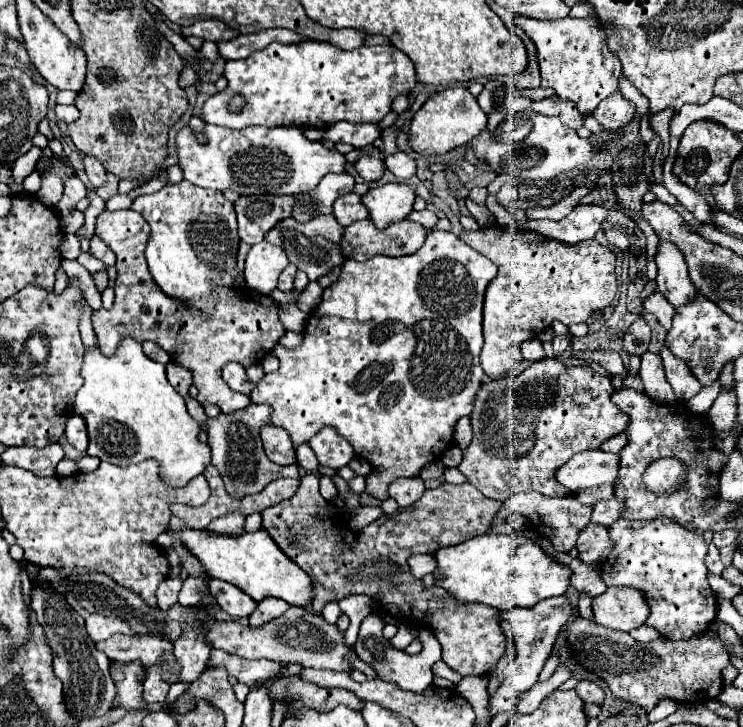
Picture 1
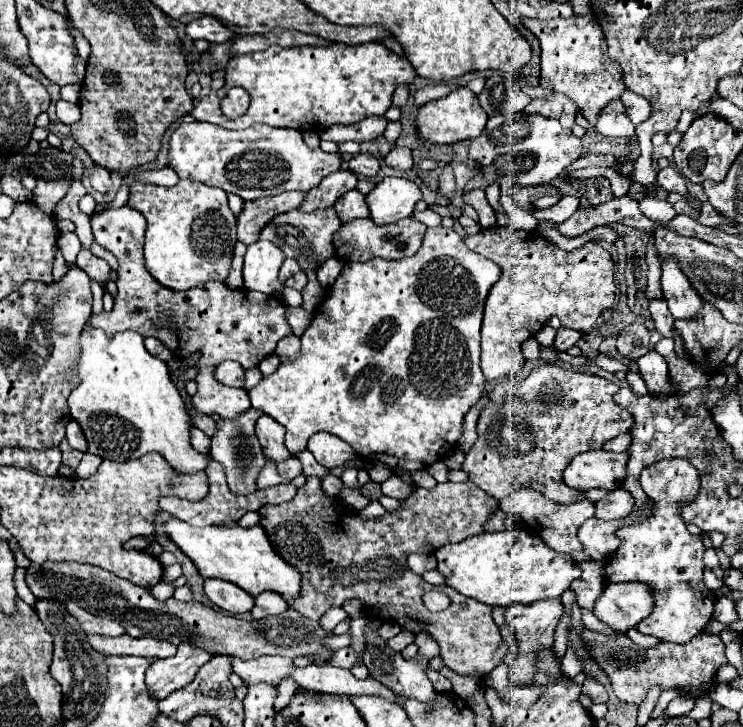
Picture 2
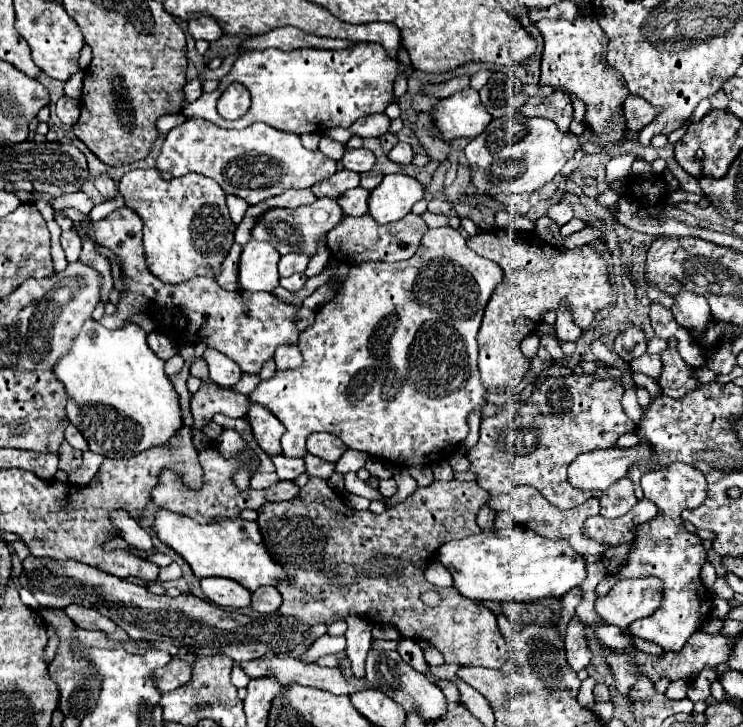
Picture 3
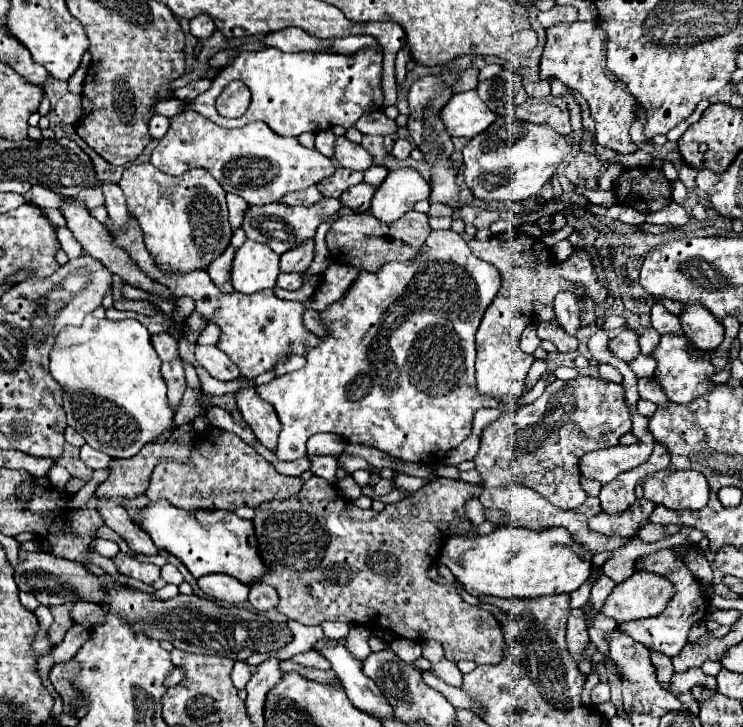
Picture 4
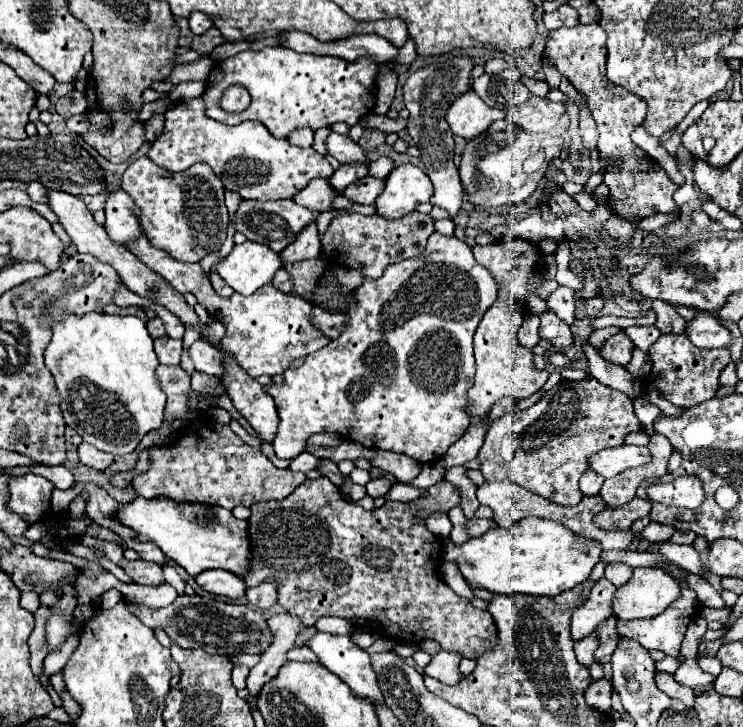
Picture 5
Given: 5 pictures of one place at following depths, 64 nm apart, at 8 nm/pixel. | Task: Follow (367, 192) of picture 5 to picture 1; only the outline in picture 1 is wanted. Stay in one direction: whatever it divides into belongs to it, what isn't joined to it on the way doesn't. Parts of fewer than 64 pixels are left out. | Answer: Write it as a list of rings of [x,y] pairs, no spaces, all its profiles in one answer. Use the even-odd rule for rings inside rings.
[[[350,192],[334,202],[334,216],[342,226],[350,226],[356,220],[368,218],[368,210],[362,204],[362,196]]]

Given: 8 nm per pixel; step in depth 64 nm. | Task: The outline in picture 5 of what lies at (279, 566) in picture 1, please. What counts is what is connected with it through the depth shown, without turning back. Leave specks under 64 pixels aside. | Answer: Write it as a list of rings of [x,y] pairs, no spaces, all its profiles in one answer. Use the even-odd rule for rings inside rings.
[[[142,496],[134,498],[132,502],[120,504],[118,510],[112,514],[116,524],[124,524],[126,528],[132,528],[136,532],[134,540],[138,542],[154,542],[170,560],[174,560],[178,566],[182,566],[190,576],[196,576],[198,572],[204,570],[214,570],[222,568],[234,574],[244,574],[248,568],[248,524],[246,520],[238,520],[232,516],[230,510],[220,508],[220,506],[208,506],[208,504],[198,504],[198,502],[176,502],[172,498],[152,498],[146,500]]]

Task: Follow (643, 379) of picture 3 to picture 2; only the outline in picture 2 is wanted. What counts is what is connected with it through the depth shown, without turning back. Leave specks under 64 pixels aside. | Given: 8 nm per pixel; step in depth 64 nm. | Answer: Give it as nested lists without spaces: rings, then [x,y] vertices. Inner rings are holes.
[[[601,353],[595,359],[593,359],[593,361],[602,369],[612,373],[618,371],[623,371],[627,373],[630,369],[628,365],[625,365],[624,363],[608,356],[605,356]]]

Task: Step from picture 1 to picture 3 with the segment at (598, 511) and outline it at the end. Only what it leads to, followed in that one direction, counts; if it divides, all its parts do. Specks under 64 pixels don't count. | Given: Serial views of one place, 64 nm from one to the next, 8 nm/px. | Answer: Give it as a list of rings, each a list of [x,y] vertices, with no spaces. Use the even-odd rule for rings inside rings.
[[[628,476],[624,480],[618,480],[600,496],[600,514],[606,518],[620,518],[624,516],[632,506],[636,504],[634,496],[634,484]]]

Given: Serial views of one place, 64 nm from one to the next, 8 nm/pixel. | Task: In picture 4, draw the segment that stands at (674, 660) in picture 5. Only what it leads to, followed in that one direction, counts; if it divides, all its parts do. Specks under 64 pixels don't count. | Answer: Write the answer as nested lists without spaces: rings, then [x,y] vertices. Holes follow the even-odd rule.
[[[648,648],[648,650],[650,652],[651,662],[656,668],[658,682],[660,684],[670,682],[675,673],[671,664],[671,658],[665,656],[665,654],[662,654],[661,652],[652,650],[651,648]]]

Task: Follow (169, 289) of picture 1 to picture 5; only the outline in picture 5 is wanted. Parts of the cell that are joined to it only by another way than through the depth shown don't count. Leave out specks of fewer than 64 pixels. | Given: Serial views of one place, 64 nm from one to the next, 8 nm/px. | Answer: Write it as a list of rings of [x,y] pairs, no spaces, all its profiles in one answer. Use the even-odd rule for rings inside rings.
[[[138,158],[128,164],[122,178],[122,190],[132,196],[142,210],[140,224],[144,226],[152,246],[166,250],[180,262],[200,262],[206,254],[224,244],[230,224],[224,206],[224,186],[214,176],[208,164],[200,162],[184,172],[168,174],[150,158]]]

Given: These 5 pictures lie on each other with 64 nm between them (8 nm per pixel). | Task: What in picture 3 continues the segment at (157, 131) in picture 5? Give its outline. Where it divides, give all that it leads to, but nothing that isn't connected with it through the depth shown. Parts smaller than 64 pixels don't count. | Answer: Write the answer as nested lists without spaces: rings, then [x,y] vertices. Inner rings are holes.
[[[182,113],[173,115],[161,116],[156,122],[156,128],[160,133],[167,133],[172,128],[182,124],[186,121],[186,117]]]

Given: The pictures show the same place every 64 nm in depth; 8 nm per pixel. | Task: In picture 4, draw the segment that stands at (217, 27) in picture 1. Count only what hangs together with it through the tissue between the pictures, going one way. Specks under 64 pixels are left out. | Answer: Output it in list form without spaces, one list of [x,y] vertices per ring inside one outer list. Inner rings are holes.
[[[200,14],[200,16],[194,16],[190,20],[190,32],[196,36],[196,38],[208,38],[212,32],[216,30],[214,26],[214,20],[206,14]]]

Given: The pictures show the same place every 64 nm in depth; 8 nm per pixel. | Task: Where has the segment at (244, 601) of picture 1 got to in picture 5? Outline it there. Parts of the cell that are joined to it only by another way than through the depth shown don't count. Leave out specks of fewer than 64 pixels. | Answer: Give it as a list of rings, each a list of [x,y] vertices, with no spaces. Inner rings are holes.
[[[208,570],[208,572],[200,572],[196,576],[196,582],[202,590],[210,592],[210,594],[218,594],[218,596],[226,596],[226,598],[240,598],[244,596],[244,582],[242,578],[238,578],[236,574],[230,574],[228,570]]]

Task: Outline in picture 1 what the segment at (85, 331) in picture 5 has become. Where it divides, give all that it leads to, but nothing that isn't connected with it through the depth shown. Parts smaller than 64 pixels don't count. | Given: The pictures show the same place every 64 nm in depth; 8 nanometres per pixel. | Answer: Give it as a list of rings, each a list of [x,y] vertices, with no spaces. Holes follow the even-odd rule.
[[[126,336],[114,356],[104,356],[98,344],[90,346],[84,354],[82,378],[84,384],[74,398],[74,414],[86,422],[90,456],[118,466],[154,458],[162,466],[160,476],[170,486],[188,484],[210,464],[210,448],[196,440],[200,428],[186,412],[184,398],[168,382],[164,364],[144,356],[138,340]]]

